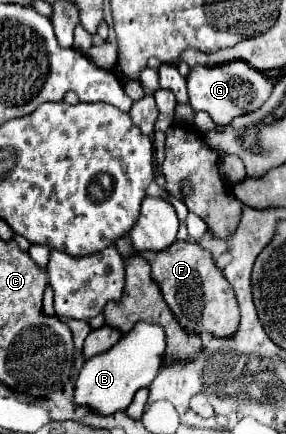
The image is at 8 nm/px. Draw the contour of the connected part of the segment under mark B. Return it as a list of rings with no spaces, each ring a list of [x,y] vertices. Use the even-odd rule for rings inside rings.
[[[137,322],[135,328],[117,342],[117,346],[85,362],[75,384],[75,404],[87,406],[91,412],[103,416],[125,410],[131,404],[135,392],[139,388],[149,386],[157,372],[161,370],[163,352],[165,352],[163,328]]]

